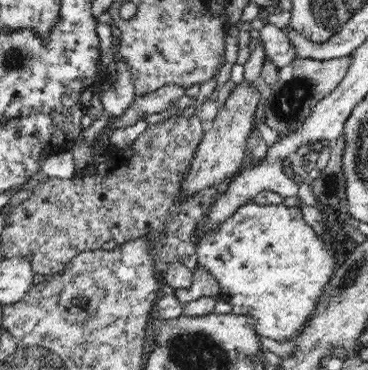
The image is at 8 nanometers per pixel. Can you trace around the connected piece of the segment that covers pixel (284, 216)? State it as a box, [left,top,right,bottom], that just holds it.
[197,200,341,342]

